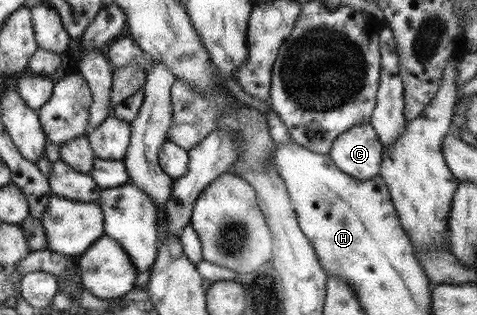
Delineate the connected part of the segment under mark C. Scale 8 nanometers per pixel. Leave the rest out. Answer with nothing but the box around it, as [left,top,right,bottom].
[328,124,383,180]

